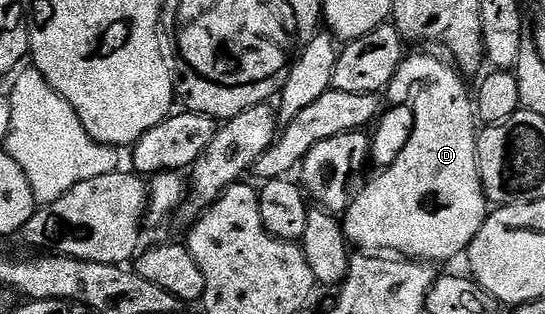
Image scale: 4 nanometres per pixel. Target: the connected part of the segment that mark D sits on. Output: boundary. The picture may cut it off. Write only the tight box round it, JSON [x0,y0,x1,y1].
[343,54,487,262]

